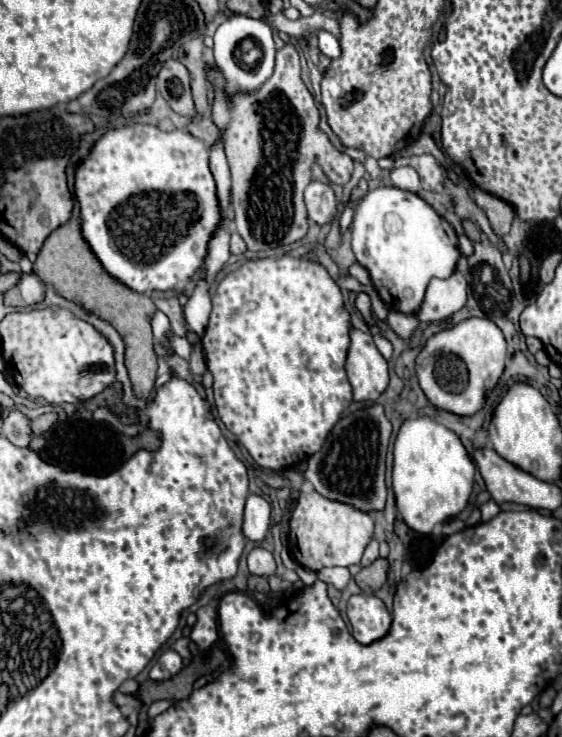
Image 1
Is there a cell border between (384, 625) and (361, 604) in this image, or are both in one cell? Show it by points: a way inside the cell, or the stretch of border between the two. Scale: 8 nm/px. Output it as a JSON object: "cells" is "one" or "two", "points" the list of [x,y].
{"cells":"one","points":[[384,614]]}

